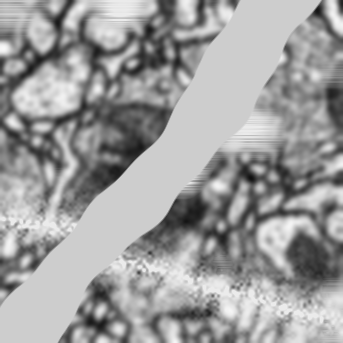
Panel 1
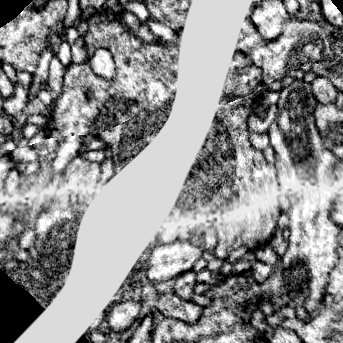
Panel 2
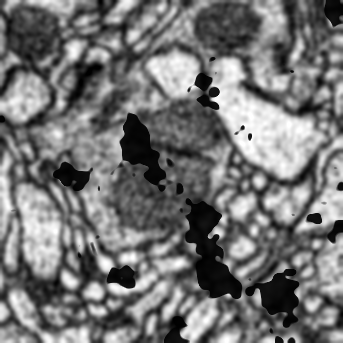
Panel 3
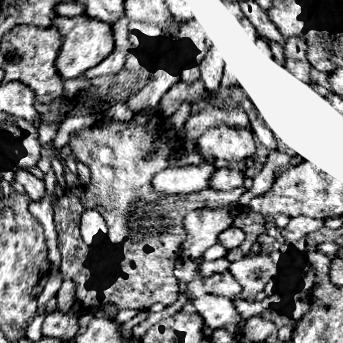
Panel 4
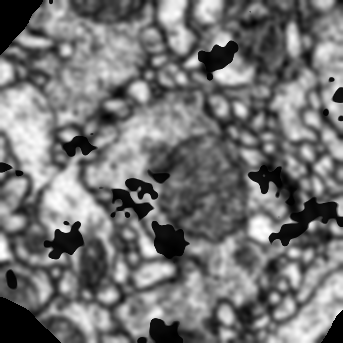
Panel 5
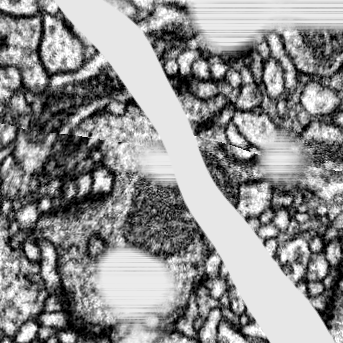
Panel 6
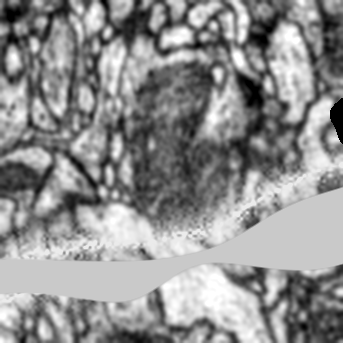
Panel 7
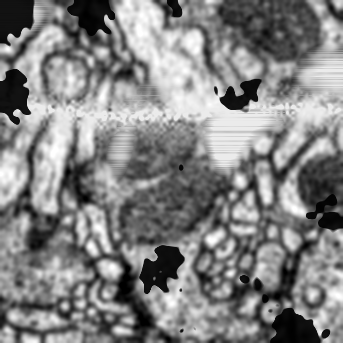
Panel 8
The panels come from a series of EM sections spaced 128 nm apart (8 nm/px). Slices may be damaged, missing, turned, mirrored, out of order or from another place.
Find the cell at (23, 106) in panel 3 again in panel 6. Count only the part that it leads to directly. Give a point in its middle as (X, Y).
(60, 51)

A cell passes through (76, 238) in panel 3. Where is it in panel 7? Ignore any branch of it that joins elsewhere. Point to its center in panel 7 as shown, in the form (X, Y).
(252, 48)

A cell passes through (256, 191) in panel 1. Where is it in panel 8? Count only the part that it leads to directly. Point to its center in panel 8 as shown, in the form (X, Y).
(262, 145)

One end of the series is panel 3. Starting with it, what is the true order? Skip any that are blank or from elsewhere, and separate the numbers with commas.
3, 7, 8, 1, 5, 2, 6, 4

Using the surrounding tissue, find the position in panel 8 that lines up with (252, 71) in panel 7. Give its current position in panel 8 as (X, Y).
(73, 219)

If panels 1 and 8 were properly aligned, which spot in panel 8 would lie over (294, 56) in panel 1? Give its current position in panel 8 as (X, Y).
(208, 4)

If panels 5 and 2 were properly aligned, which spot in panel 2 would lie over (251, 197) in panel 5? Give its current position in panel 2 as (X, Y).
(90, 123)

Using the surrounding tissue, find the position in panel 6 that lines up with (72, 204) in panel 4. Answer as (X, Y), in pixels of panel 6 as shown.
(73, 221)

